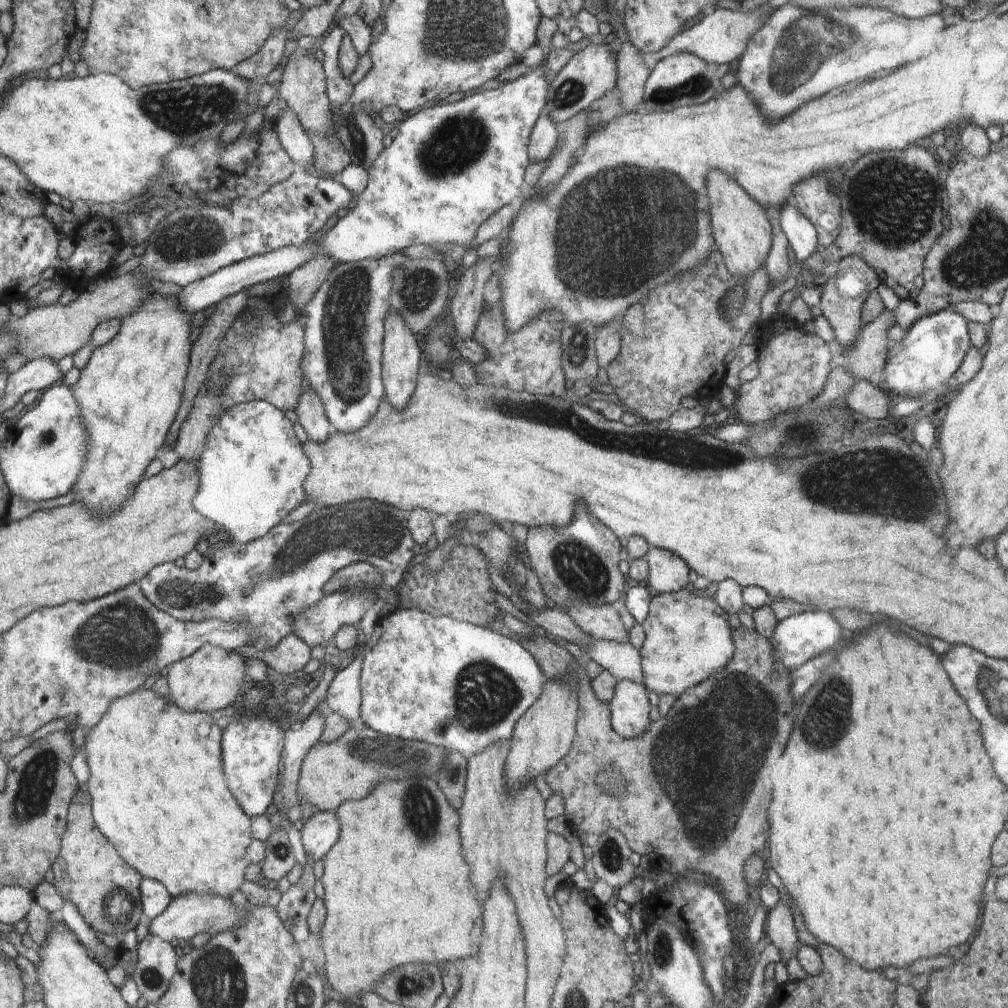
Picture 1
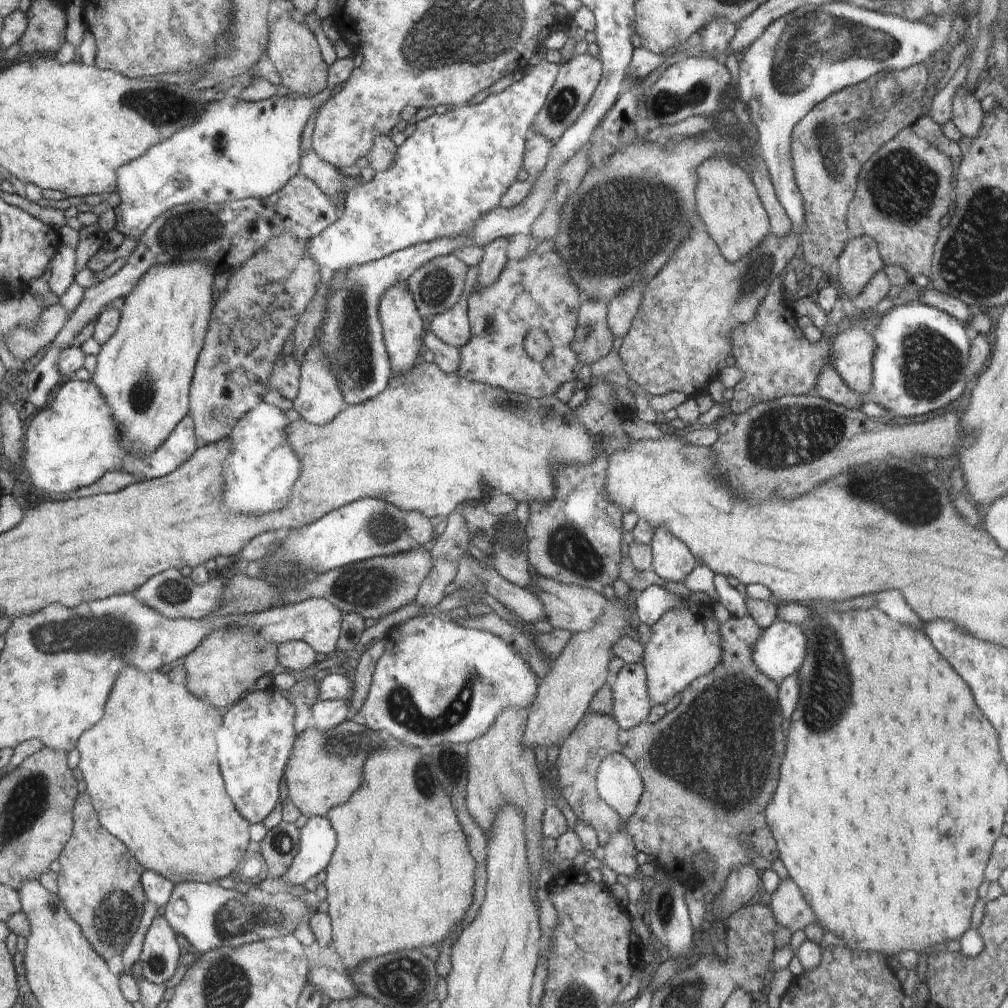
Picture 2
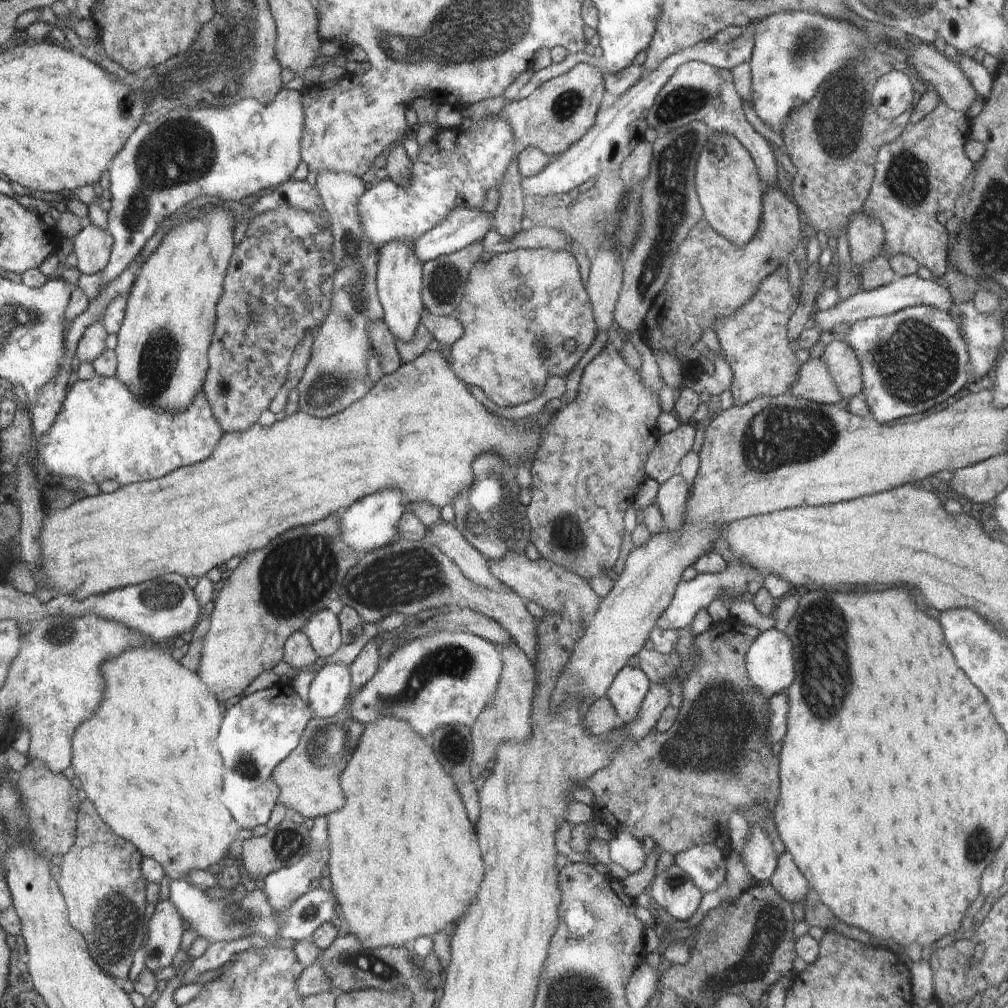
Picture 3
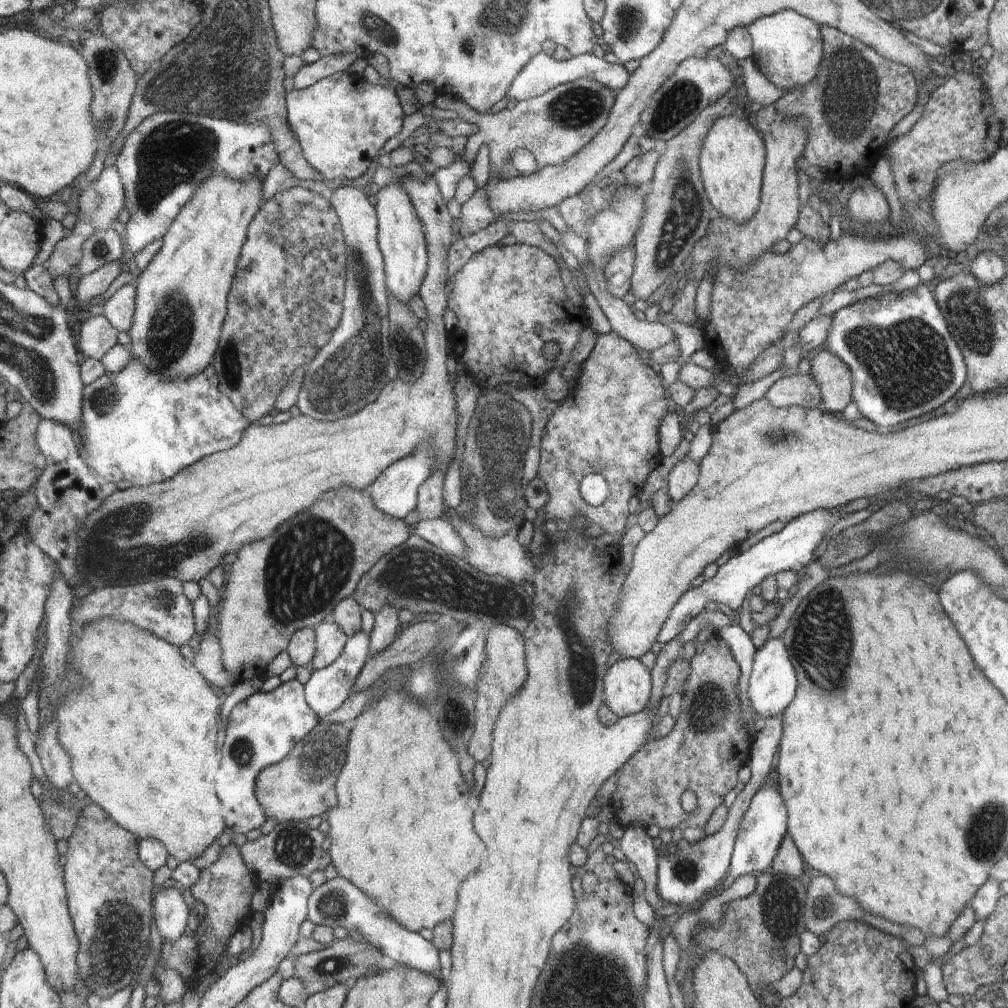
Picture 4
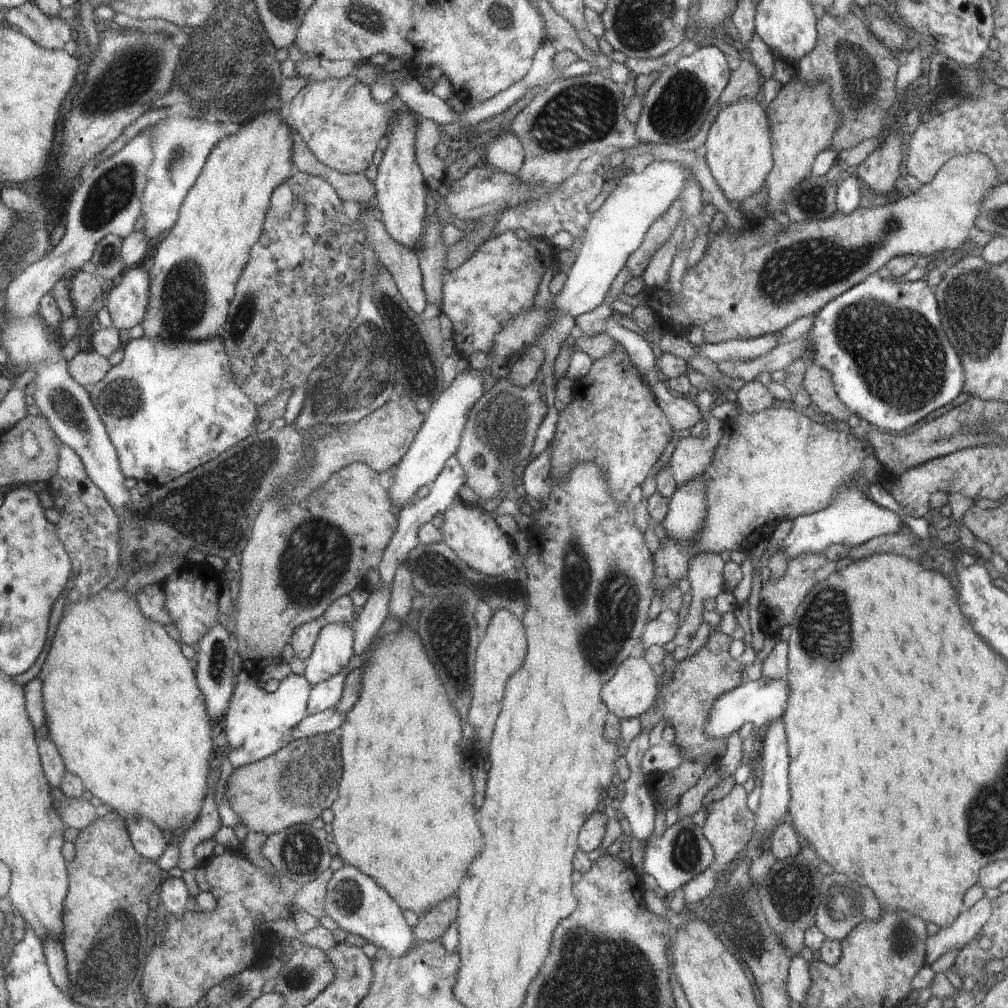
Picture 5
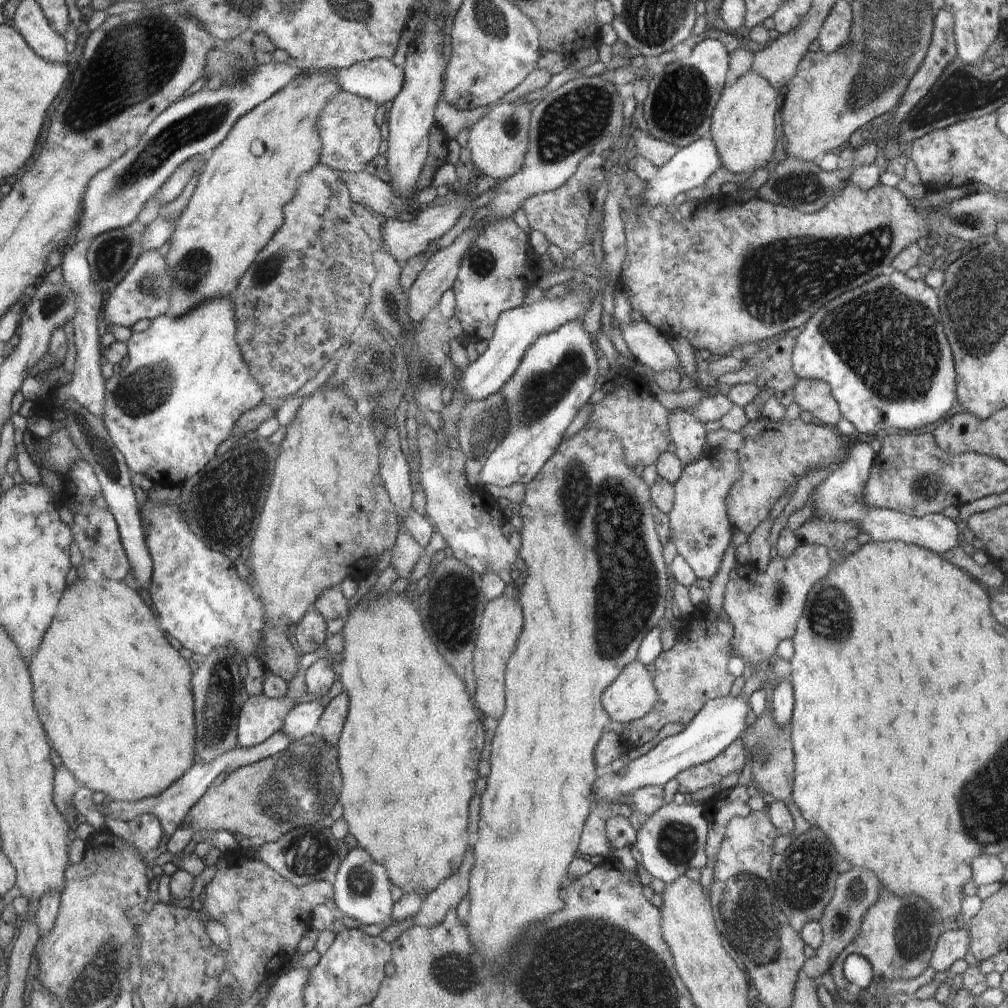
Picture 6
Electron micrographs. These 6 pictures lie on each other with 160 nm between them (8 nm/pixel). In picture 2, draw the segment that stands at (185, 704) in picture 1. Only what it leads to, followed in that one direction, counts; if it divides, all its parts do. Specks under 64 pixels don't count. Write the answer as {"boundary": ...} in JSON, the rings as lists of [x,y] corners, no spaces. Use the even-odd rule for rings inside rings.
{"boundary":[[[216,629],[182,659],[187,672],[187,687],[216,708],[225,709],[230,704],[238,703],[244,692],[250,690],[260,676],[271,674],[279,663],[277,646],[276,641],[269,641],[258,632]]]}

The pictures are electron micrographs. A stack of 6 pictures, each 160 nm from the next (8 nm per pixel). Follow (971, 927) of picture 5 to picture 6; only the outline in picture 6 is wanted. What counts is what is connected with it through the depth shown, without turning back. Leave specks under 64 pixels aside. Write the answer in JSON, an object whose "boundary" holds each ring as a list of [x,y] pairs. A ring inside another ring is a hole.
{"boundary":[[[954,929],[939,936],[938,946],[931,958],[931,967],[935,972],[949,972],[950,966],[956,960],[964,958],[969,950],[969,934],[966,929]]]}

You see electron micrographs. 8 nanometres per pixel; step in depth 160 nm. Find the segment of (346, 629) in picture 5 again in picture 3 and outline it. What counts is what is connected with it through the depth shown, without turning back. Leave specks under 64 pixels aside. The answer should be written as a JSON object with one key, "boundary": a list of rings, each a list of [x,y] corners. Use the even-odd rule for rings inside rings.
{"boundary":[[[328,609],[317,612],[305,624],[302,631],[307,633],[320,658],[332,656],[343,644],[339,618]]]}

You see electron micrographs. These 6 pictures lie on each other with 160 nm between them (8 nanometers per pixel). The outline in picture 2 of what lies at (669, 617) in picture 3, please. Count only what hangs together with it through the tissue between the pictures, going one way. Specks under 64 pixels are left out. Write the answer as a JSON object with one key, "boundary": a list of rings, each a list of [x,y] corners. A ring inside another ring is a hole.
{"boundary":[[[650,585],[637,596],[636,616],[641,623],[651,627],[663,618],[664,613],[680,609],[684,599],[686,598],[682,598],[664,587]]]}

